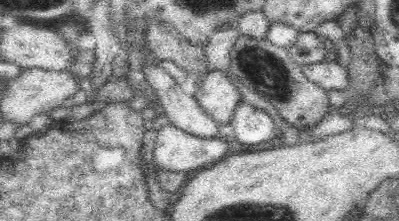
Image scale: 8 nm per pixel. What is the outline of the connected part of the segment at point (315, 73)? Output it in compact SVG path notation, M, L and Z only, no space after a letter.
M322 61L314 65L300 65L306 77L317 86L325 90L336 90L337 92L349 86L349 73L347 68L336 62Z

